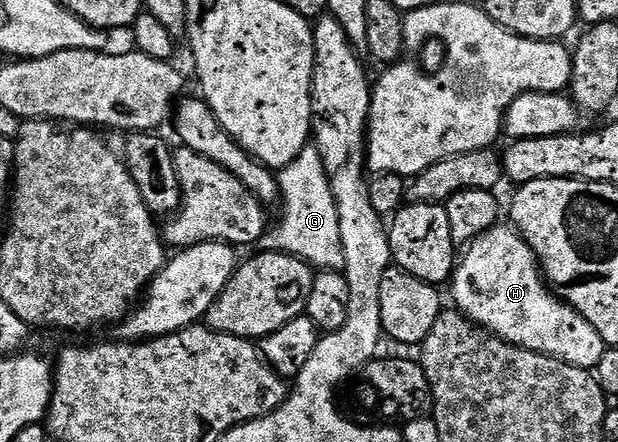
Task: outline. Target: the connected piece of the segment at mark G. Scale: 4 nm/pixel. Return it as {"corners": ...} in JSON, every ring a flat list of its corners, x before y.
{"corners":[[309,143,289,165,278,170,277,178,280,198,285,205,283,219,278,227,272,226,263,232,251,245,252,252,281,252,295,255,320,270,342,271,345,255,341,245,340,218,319,148]]}

